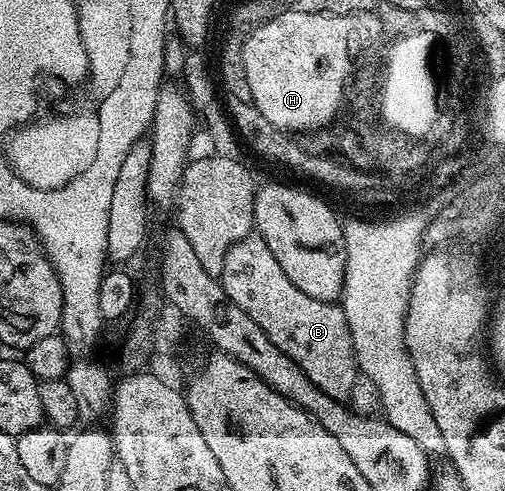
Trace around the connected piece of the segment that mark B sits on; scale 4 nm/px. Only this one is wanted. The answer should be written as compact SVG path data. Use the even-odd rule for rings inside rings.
M256 233L245 235L238 243L233 243L231 249L227 249L219 278L227 297L231 297L231 301L235 301L235 305L251 317L251 321L256 321L259 329L263 329L263 333L267 333L267 337L287 353L287 357L300 365L316 387L323 389L323 393L332 399L348 400L348 395L353 391L353 382L359 379L359 368L344 307L336 302L315 301L315 297L307 297L307 293L303 293L303 289L299 289L287 273L283 273L283 265L279 265L279 261L275 261L275 253L267 249L267 241Z

